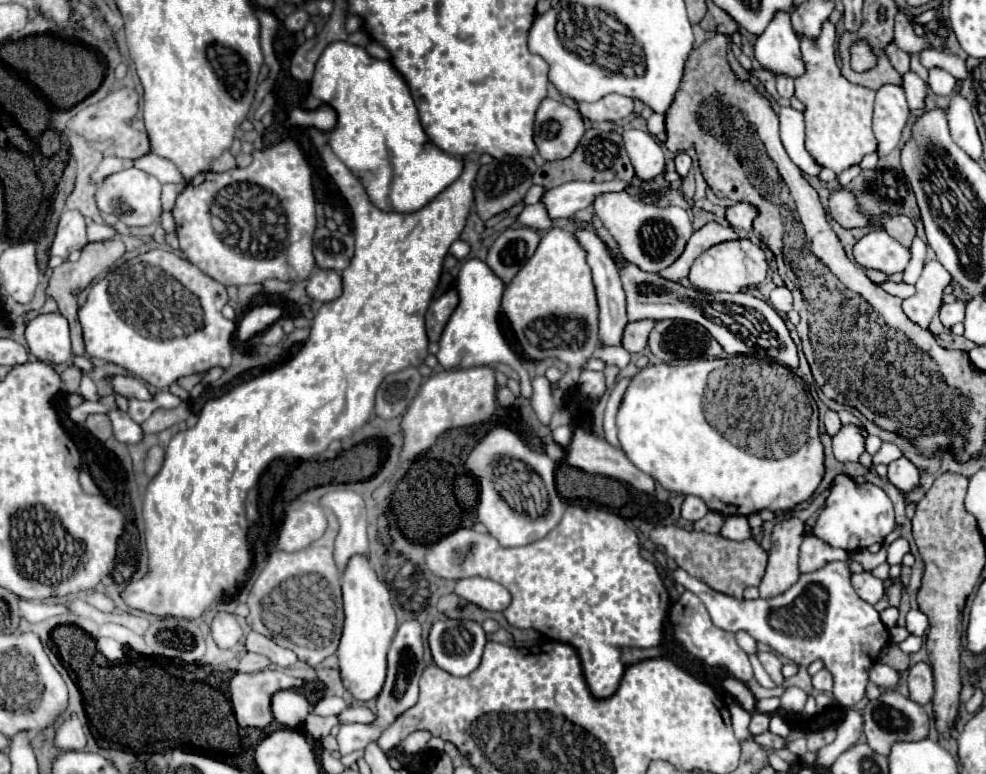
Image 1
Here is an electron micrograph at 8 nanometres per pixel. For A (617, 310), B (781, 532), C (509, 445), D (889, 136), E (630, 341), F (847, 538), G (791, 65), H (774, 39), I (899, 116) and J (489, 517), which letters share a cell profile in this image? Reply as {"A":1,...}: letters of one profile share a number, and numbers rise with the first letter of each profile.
{"A":1,"B":2,"C":3,"D":4,"E":5,"F":6,"G":7,"H":7,"I":4,"J":3}

